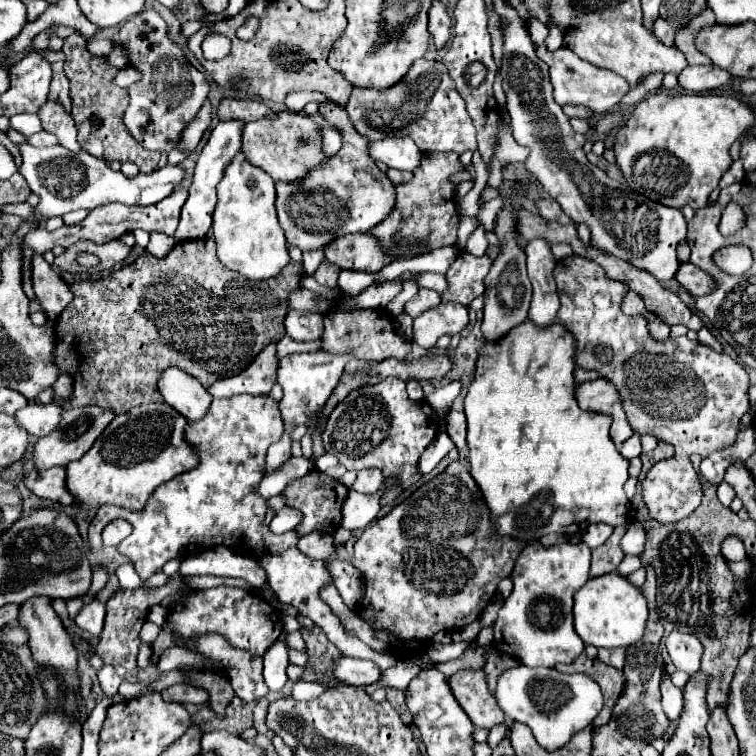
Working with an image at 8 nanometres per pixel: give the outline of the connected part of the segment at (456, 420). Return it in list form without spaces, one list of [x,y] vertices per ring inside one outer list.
[[[451,409],[447,415],[447,433],[453,439],[455,447],[461,453],[467,453],[467,445],[465,445],[465,433],[467,433],[467,421],[465,421],[465,413]]]

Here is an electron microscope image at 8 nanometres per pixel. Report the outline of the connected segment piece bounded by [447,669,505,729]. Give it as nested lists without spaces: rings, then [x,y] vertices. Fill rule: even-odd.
[[[457,671],[447,681],[457,703],[469,715],[473,725],[491,729],[497,723],[505,723],[503,711],[499,709],[493,693],[487,689],[483,671]]]

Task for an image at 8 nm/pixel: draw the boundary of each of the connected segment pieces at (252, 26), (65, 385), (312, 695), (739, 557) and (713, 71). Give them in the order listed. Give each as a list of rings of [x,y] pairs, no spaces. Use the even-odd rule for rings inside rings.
[[[250,17],[246,23],[242,25],[236,32],[239,39],[248,41],[253,38],[259,26],[259,19],[256,17]]]
[[[61,375],[59,377],[59,381],[53,385],[53,389],[55,389],[55,403],[61,403],[65,397],[69,397],[69,393],[71,393],[71,379],[69,379],[69,375]]]
[[[302,681],[298,684],[296,689],[292,691],[292,697],[299,701],[311,701],[328,689],[330,689],[328,685]]]
[[[727,537],[721,543],[721,549],[723,549],[725,561],[743,561],[743,559],[747,559],[745,547],[743,547],[743,543],[741,543],[739,537]]]
[[[697,65],[697,67],[687,67],[679,75],[679,85],[687,91],[711,91],[719,89],[721,85],[727,85],[731,81],[731,73],[717,67],[717,65]]]

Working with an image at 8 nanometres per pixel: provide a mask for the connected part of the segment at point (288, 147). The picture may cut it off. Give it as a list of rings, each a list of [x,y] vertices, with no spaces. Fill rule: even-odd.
[[[279,111],[275,119],[259,119],[247,123],[243,129],[241,149],[253,165],[265,169],[275,181],[299,183],[311,169],[329,159],[321,153],[321,145],[317,145],[317,129],[321,129],[321,125],[303,113]]]

